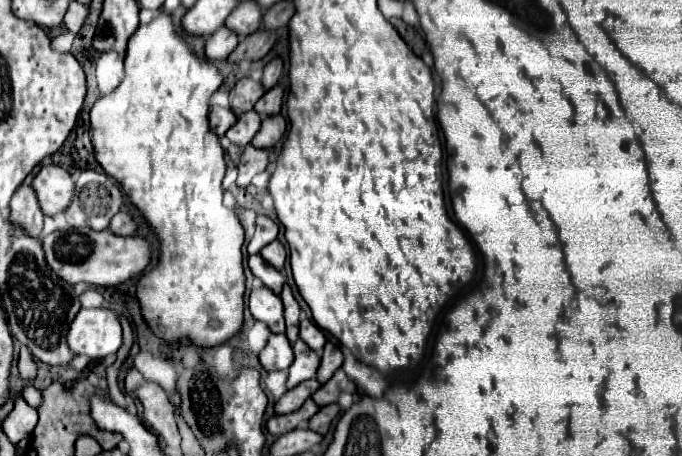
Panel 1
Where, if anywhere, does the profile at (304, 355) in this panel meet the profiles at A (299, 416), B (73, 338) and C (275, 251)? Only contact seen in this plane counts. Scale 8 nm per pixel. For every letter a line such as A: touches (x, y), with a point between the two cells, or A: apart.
A: apart
B: apart
C: apart

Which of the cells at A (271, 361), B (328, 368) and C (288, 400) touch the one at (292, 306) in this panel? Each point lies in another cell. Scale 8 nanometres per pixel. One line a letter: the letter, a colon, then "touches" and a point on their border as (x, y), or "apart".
A: touches (287, 339)
B: apart
C: apart

